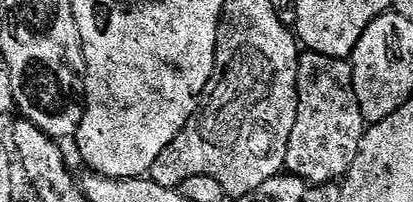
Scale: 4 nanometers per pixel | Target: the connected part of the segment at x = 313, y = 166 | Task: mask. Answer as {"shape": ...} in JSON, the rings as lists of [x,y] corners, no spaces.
{"shape":[[[307,51],[299,62],[299,75],[301,116],[286,168],[313,185],[330,185],[356,168],[369,122],[361,111],[350,60]]]}

